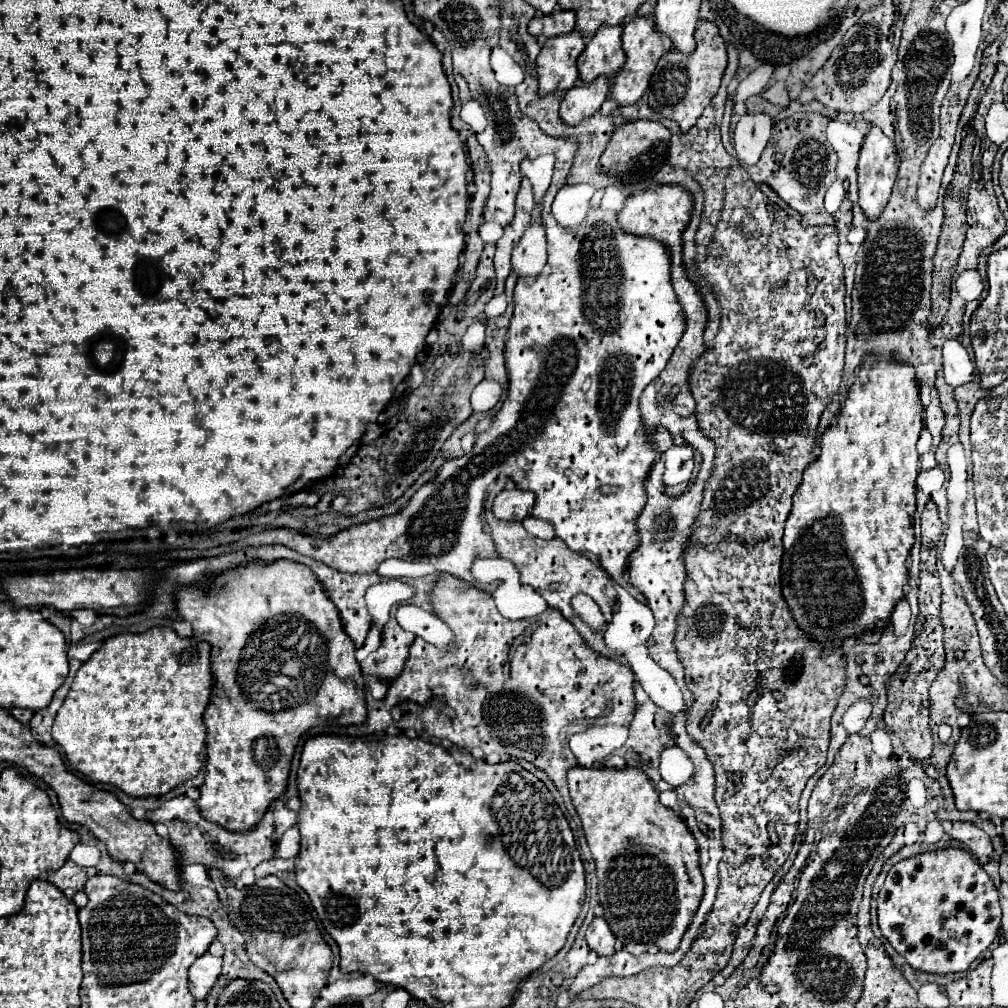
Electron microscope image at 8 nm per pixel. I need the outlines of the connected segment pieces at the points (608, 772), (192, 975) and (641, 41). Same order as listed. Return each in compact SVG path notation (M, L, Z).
M574 766L568 770L568 788L596 862L598 898L614 936L632 954L642 954L650 946L674 952L684 928L688 928L688 920L692 920L692 912L696 912L696 904L700 904L700 892L704 892L704 878L698 866L698 844L694 836L674 810L660 804L652 780L640 768Z
M202 954L190 968L188 968L188 986L190 994L196 1000L204 1000L212 990L218 974L222 968L222 960L212 954Z
M652 16L648 18L632 18L628 24L624 24L622 32L622 44L626 52L626 64L622 72L618 72L612 80L612 98L618 106L632 106L636 104L642 94L646 92L650 84L650 76L658 64L658 60L672 50L672 42L666 36L660 36L652 24Z

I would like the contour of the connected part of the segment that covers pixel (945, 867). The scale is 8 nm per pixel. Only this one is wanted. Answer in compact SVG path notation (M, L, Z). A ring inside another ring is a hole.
M958 848L922 852L894 864L876 904L882 936L914 970L922 972L966 972L1000 930L996 886L978 860Z

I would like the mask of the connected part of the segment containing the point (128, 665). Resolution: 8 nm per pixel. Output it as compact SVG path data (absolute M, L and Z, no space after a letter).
M168 626L146 632L122 632L106 638L86 660L60 706L52 738L64 750L70 766L94 782L120 788L128 796L162 796L178 784L194 778L206 758L204 708L210 700L212 670L210 646L196 638L180 638Z

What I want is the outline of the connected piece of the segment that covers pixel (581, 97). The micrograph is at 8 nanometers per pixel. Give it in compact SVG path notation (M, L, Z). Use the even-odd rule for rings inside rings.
M604 76L596 78L592 84L582 84L570 88L560 104L560 118L568 126L576 126L582 120L594 116L602 102L608 98L608 80Z

